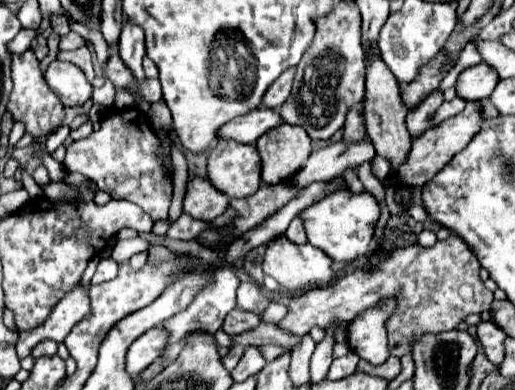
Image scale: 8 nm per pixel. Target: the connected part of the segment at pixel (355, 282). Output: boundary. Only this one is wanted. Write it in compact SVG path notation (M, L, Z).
M450 235L444 241L436 241L434 247L422 247L420 243L392 249L388 257L378 265L378 269L364 269L348 273L334 287L324 287L310 291L300 297L290 297L282 293L270 293L261 288L270 300L288 307L282 329L296 335L306 335L312 327L328 325L328 321L338 319L340 323L354 319L368 307L378 305L386 295L396 295L396 309L386 321L388 349L392 355L402 357L410 353L410 339L416 333L442 333L454 329L466 315L484 313L490 309L494 299L480 279L480 261L468 247L468 243L458 235Z

